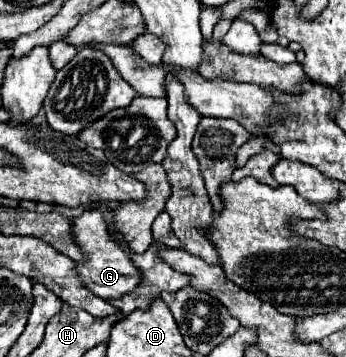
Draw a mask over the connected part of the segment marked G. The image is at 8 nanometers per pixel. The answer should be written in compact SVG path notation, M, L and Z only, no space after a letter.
M91 209L91 211L85 211L81 217L75 217L73 235L75 235L75 241L81 245L81 249L87 255L83 263L77 263L79 277L97 297L119 299L127 293L133 293L141 285L141 271L133 265L127 247L119 241L115 233L109 231L101 211Z

